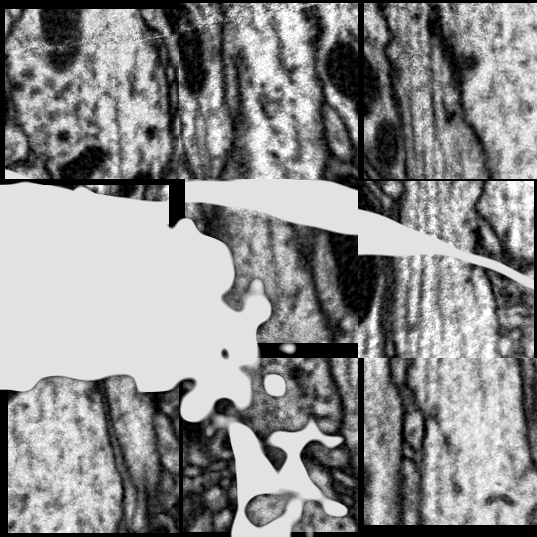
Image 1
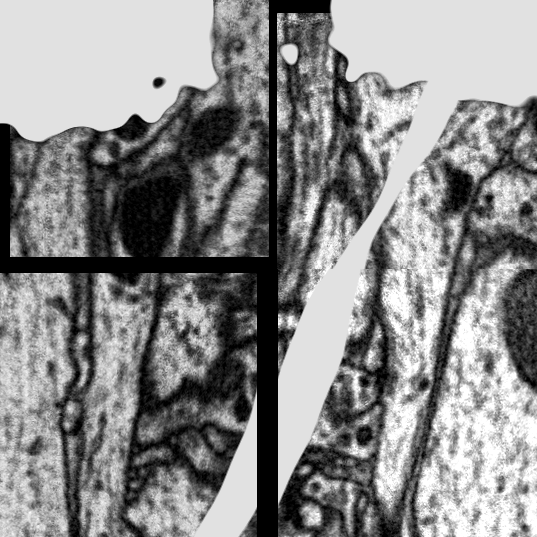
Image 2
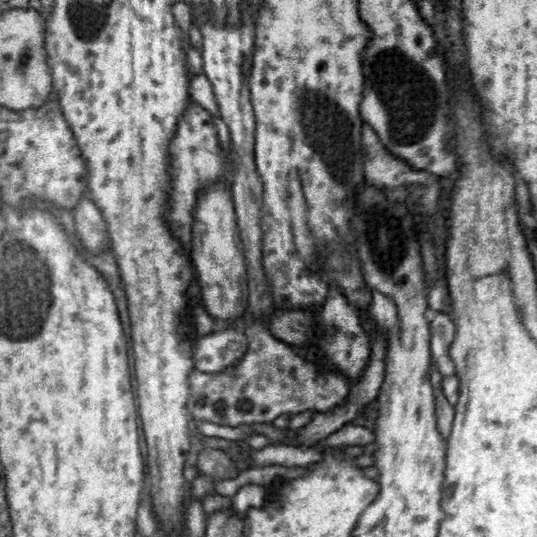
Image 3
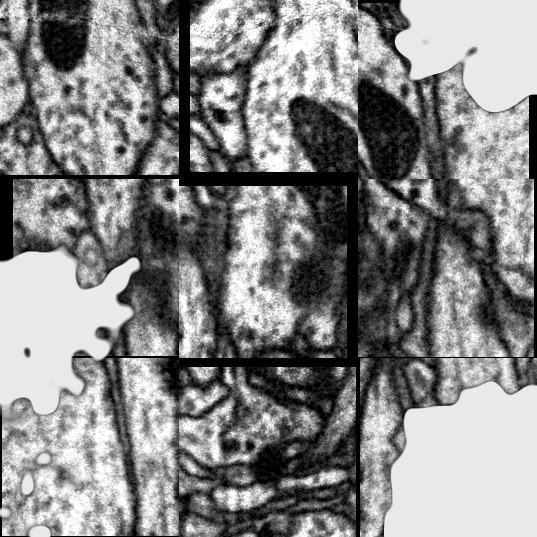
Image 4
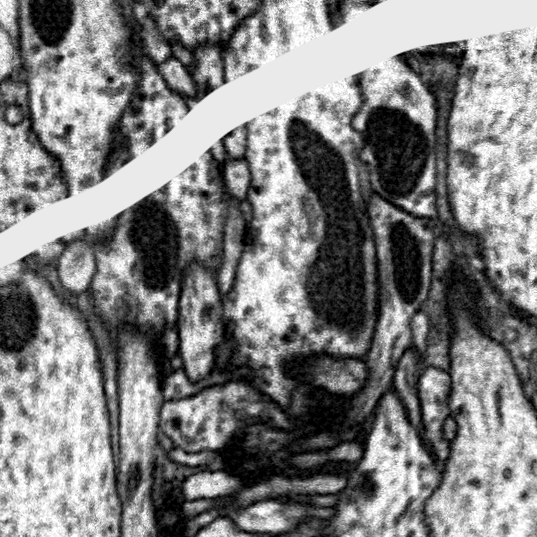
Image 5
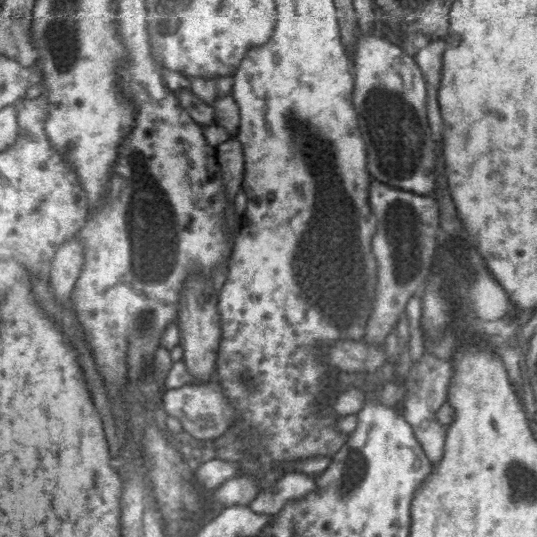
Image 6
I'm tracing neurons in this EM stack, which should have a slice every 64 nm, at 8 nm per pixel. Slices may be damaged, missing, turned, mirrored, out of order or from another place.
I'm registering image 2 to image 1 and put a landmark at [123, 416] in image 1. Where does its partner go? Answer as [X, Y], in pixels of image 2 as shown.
[417, 403]

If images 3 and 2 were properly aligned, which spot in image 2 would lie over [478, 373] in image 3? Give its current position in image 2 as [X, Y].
[42, 401]

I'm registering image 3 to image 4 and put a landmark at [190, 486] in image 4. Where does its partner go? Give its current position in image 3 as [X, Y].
[201, 444]

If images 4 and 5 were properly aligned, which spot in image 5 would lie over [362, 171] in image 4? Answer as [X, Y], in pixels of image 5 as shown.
[367, 181]

